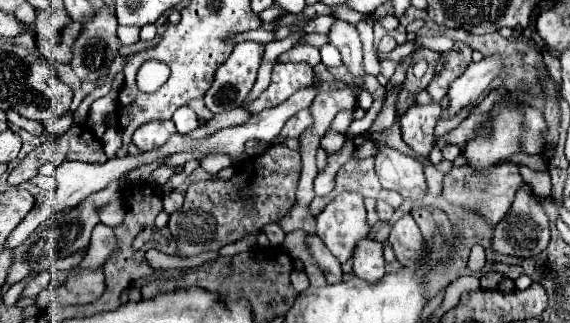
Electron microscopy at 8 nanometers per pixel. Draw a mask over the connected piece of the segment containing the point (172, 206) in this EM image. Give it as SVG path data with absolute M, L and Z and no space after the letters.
M172 190L170 194L164 196L164 210L166 210L168 214L172 214L174 210L178 210L178 208L182 206L182 200L184 200L184 194L178 192L178 190Z

